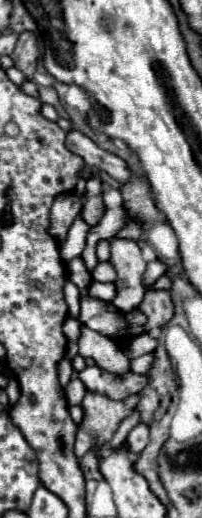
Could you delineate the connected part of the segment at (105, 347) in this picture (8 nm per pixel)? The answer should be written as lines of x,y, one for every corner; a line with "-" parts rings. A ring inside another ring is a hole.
83,327
79,339
79,355
92,358
96,365
116,375
123,375
129,369
129,359
121,347
109,337

